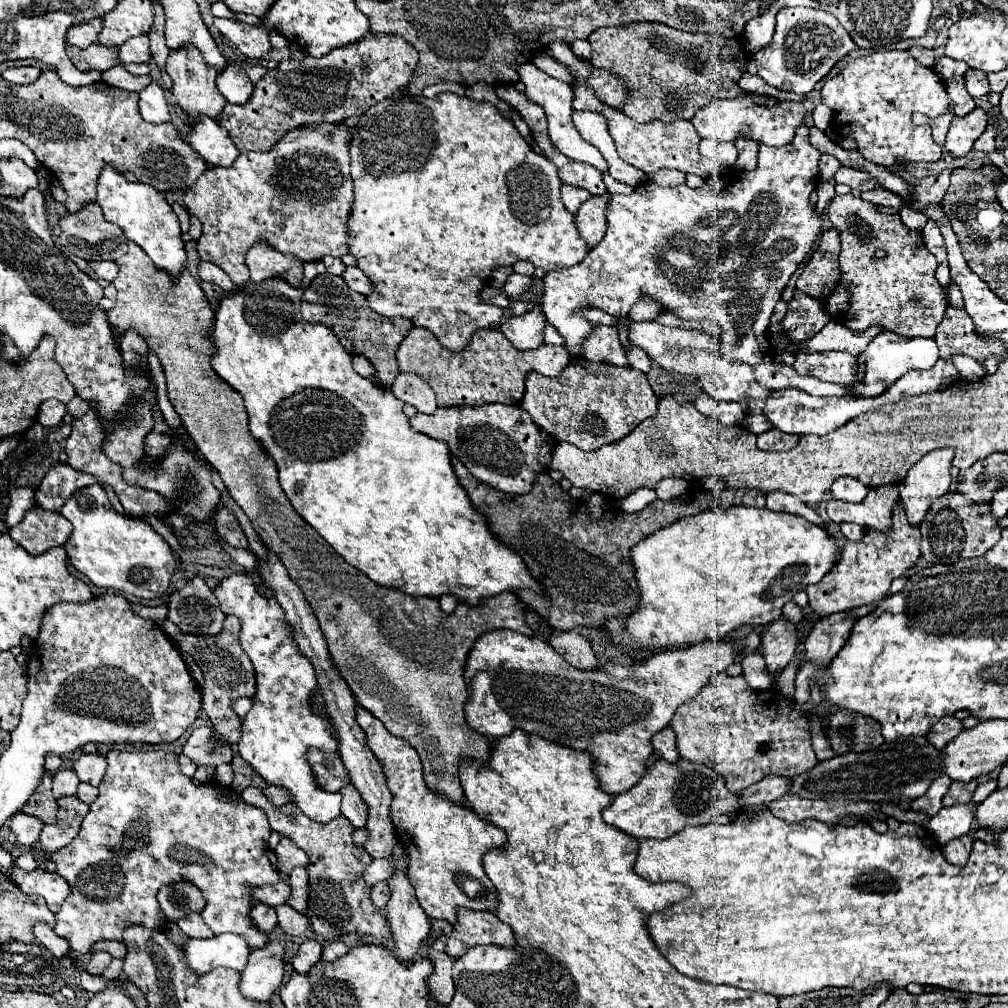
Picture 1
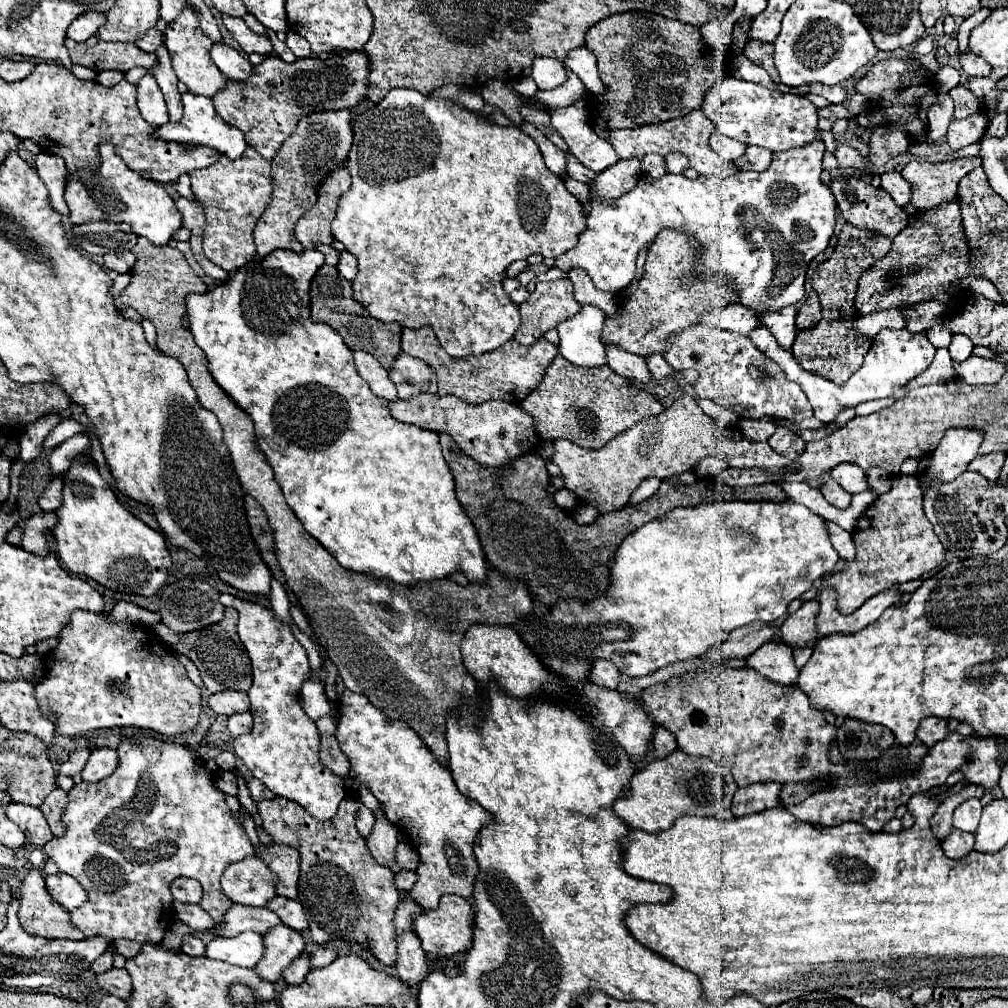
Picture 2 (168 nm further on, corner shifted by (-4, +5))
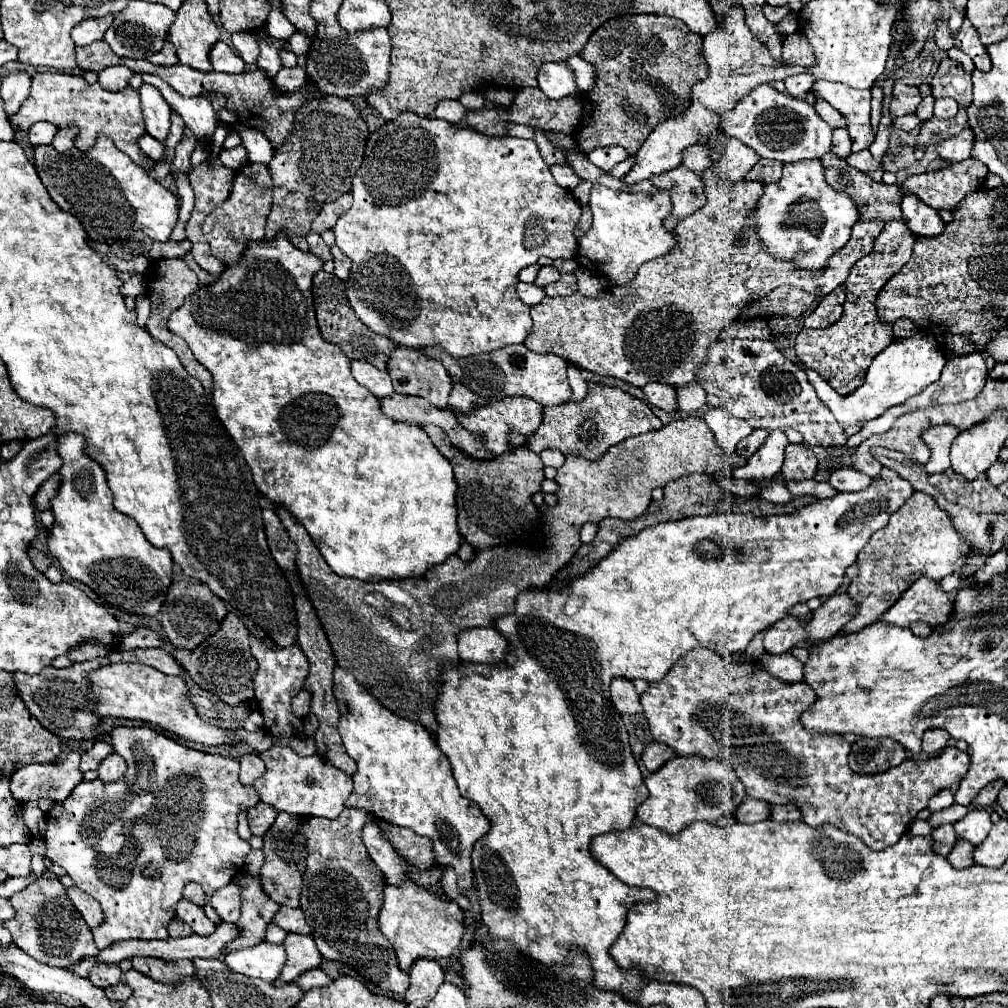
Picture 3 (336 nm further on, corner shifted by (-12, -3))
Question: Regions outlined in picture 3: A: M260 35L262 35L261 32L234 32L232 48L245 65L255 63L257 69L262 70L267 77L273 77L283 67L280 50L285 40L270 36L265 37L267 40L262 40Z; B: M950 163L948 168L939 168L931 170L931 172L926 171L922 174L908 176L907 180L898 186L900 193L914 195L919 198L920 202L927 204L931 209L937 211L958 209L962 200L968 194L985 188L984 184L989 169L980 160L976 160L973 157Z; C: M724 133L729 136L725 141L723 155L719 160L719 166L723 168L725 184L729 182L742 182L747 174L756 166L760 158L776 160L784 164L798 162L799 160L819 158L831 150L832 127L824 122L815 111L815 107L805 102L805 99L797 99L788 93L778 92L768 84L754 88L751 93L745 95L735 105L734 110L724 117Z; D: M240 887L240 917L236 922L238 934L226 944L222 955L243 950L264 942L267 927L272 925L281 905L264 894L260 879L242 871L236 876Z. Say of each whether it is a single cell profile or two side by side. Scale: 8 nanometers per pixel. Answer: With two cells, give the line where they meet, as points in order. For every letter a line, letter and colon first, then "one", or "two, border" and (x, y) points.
A: two, border (254, 32), (254, 40), (258, 45), (259, 51), (254, 62)
B: one
C: two, border (729, 136), (734, 136), (748, 145), (760, 157)
D: one

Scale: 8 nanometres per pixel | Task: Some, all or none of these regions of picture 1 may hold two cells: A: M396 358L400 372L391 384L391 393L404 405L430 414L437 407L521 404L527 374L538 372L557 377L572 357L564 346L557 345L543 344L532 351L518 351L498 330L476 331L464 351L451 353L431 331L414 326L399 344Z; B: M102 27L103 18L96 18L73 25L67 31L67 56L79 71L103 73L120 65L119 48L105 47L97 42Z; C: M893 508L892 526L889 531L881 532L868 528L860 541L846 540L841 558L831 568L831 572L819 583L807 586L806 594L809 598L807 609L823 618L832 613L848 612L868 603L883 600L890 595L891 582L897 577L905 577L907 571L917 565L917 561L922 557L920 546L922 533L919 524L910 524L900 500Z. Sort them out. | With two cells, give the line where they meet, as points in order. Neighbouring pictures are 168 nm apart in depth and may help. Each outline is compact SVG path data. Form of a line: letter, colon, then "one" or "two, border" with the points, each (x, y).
A: two, border (400, 372), (412, 371), (418, 374), (432, 389), (438, 406)
B: two, border (96, 42), (84, 48), (68, 44)
C: one

